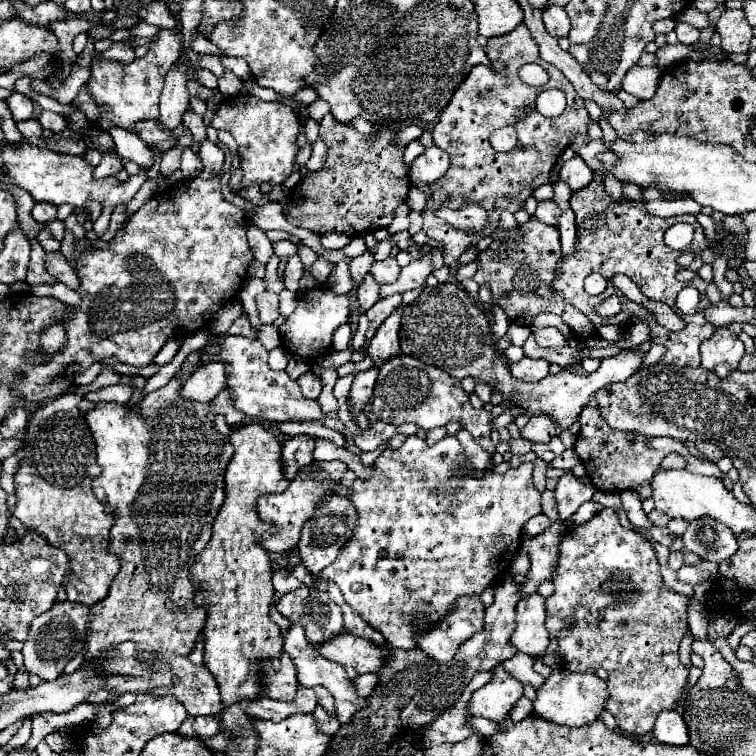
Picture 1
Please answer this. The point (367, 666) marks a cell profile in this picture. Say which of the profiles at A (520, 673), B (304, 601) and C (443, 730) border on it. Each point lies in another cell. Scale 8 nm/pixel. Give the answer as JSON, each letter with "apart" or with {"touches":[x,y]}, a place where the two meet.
{"A":"apart","B":{"touches":[330,638]},"C":"apart"}

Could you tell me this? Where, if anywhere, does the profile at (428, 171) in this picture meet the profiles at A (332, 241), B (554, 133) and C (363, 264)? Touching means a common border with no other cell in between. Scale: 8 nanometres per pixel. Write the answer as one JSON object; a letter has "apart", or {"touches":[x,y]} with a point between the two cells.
{"A":"apart","B":{"touches":[448,166]},"C":"apart"}

